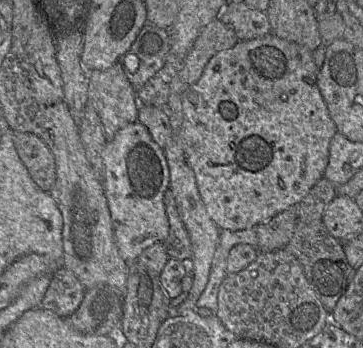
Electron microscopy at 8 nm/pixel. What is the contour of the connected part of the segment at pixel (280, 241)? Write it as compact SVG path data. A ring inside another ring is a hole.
M297 205L256 226L257 249L269 252L286 247L297 223Z

